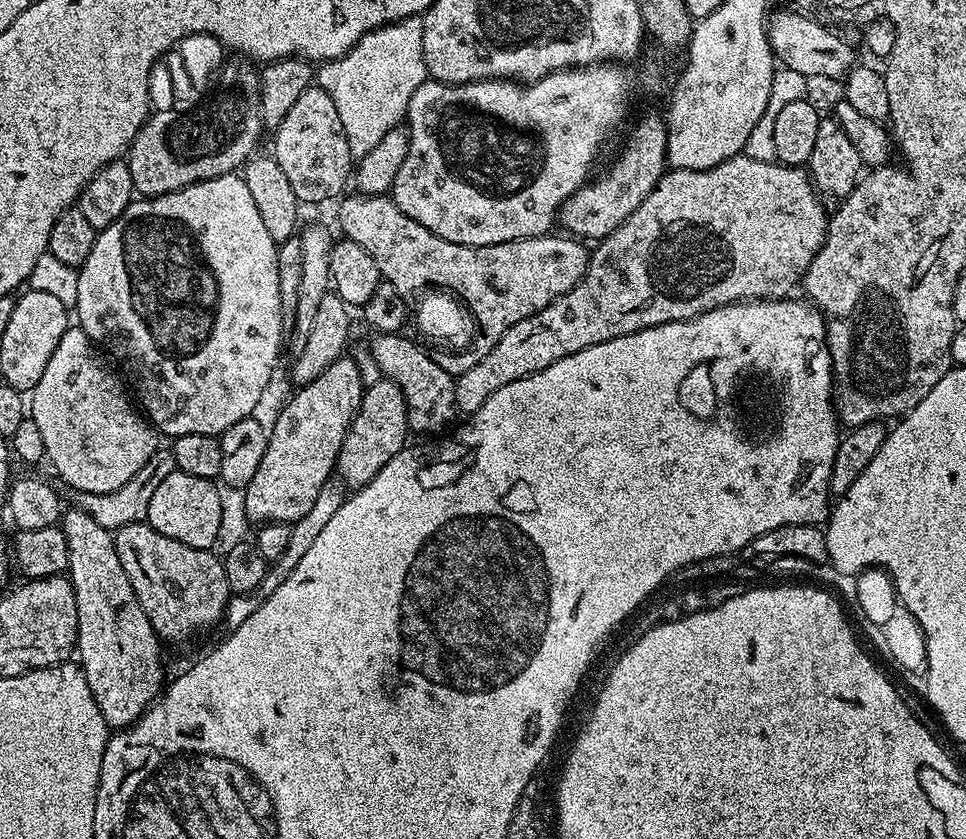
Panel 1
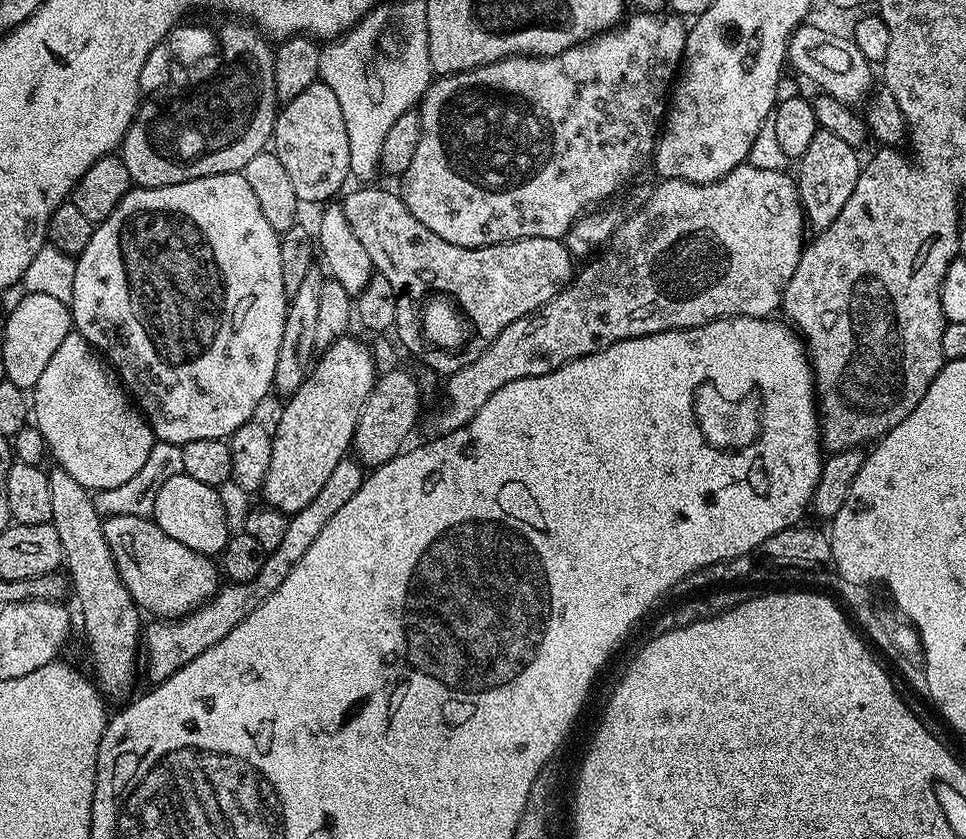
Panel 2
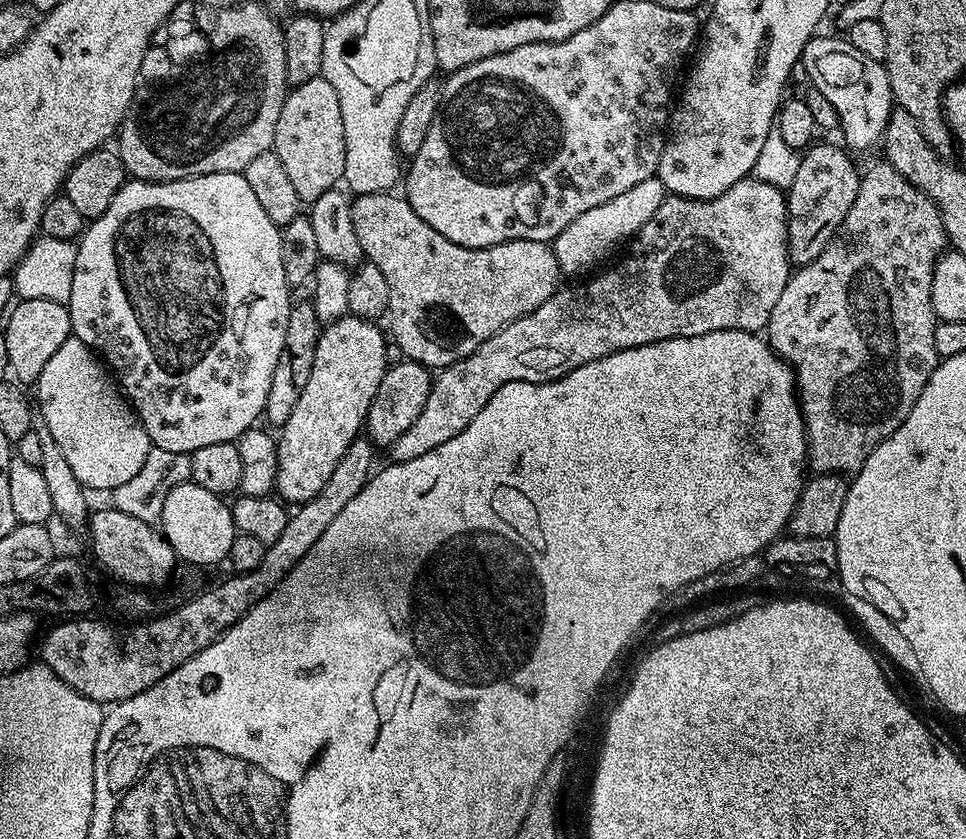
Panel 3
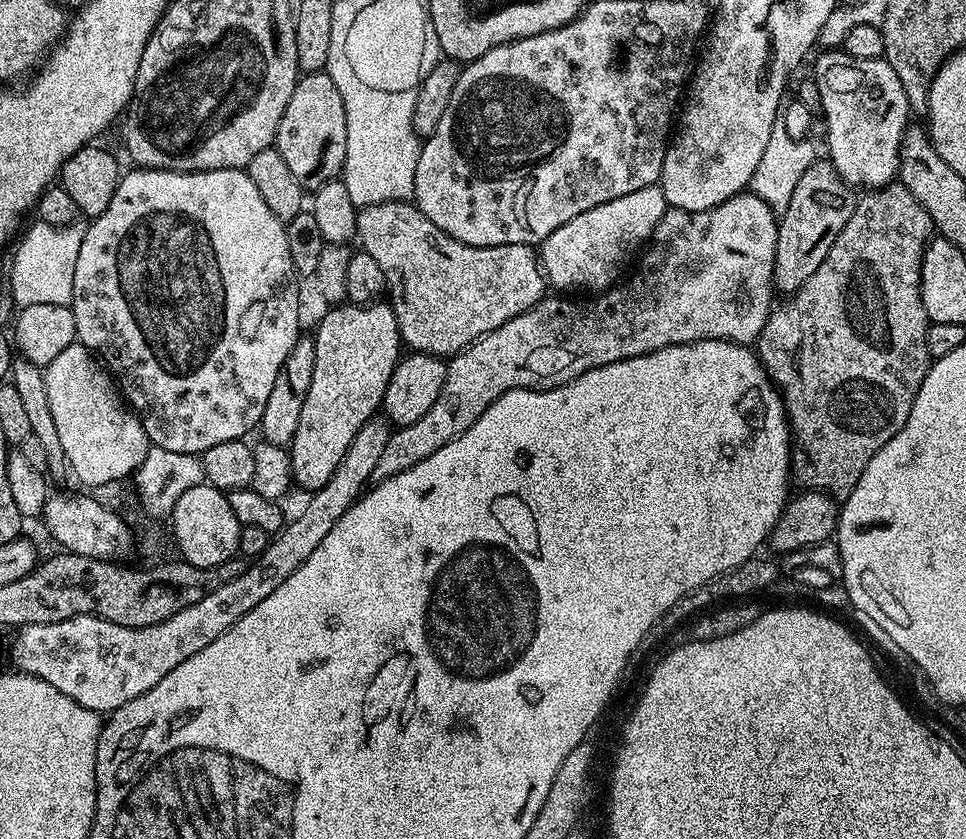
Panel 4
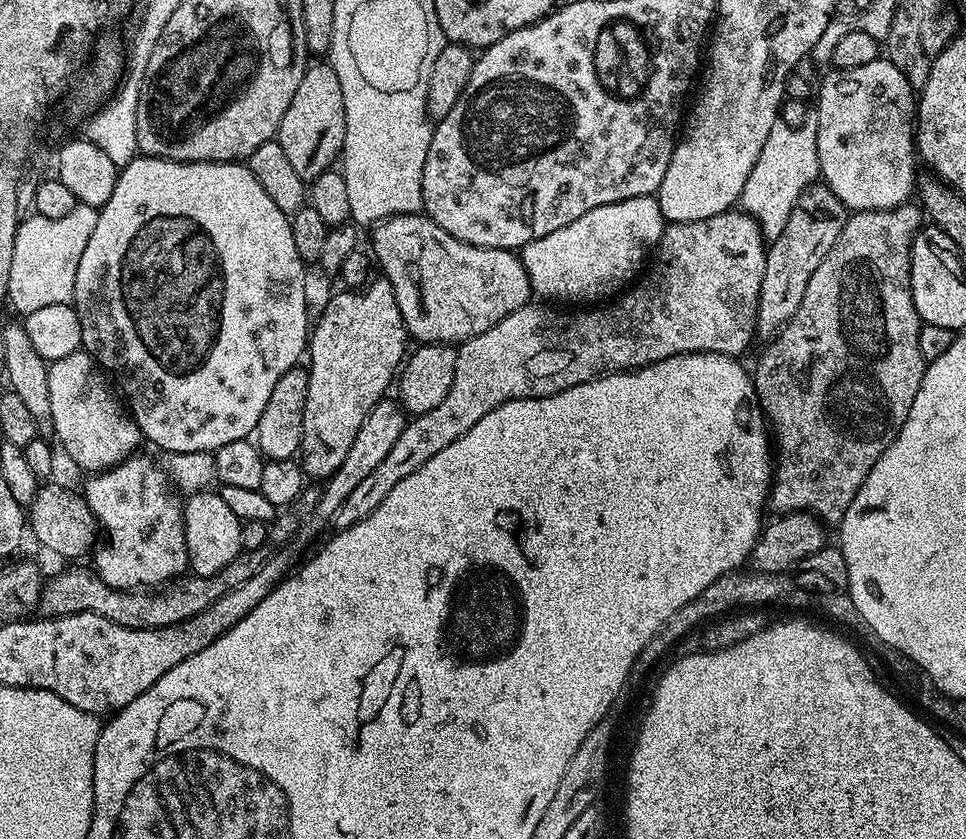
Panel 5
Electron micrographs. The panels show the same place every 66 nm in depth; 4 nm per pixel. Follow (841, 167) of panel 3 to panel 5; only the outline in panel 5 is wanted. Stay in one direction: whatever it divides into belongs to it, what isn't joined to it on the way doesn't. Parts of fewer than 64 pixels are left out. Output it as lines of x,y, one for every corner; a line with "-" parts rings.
823,182
810,185
798,198
794,210
790,210
786,226
782,226
782,234
775,236
766,248
766,270
762,270
762,290
758,294
756,311
757,337
775,337
790,318
794,318
798,306
802,306
802,298
814,270
818,270
818,266
822,266
822,258
830,254
849,215
849,209

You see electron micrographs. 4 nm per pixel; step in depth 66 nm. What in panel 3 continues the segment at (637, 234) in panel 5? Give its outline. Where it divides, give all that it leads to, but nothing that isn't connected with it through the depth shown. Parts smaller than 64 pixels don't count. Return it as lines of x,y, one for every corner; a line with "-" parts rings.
653,178
646,182
638,182
638,186
630,186
630,190
618,194
618,198
602,206
594,206
594,210
586,210
586,214
578,214
578,218
574,218
574,222
570,222
570,226
566,226
566,230
562,230
562,234
558,234
554,241
554,251
561,273
565,277
580,278
599,269
605,263
603,260
620,243
623,245
631,241
636,232
642,230
642,226
646,226
650,218
654,218
654,210
662,206
665,195
662,182

